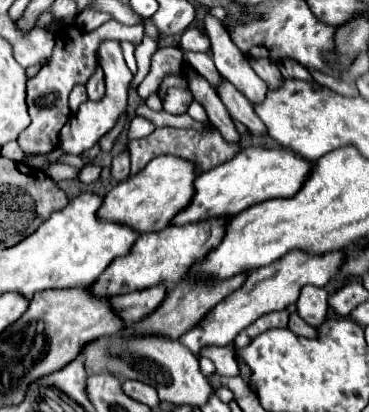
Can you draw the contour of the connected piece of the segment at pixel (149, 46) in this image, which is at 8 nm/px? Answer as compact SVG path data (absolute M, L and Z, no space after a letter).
M144 36L144 40L136 46L136 62L138 62L138 74L135 74L130 85L137 88L138 85L146 78L146 74L150 72L150 58L156 52L158 42Z

